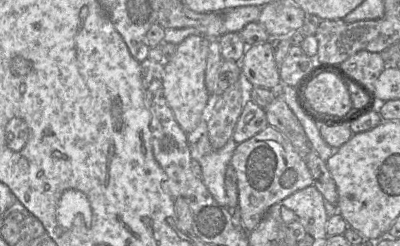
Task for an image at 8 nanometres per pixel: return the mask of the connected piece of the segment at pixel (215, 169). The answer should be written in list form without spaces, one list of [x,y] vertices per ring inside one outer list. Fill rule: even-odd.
[[[205,119],[187,137],[191,157],[201,166],[202,181],[214,199],[226,207],[225,173],[238,143],[231,138],[222,148],[213,148]]]

